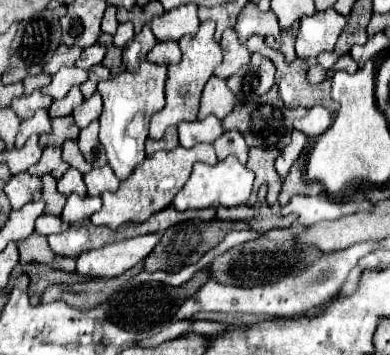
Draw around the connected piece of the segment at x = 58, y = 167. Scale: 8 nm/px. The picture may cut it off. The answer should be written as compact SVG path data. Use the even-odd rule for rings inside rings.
M45 148L39 164L37 164L33 170L29 170L29 174L33 174L33 176L51 174L53 178L59 180L59 178L65 174L67 168L69 168L69 166L67 166L67 164L63 162L63 158L61 158L61 148Z

